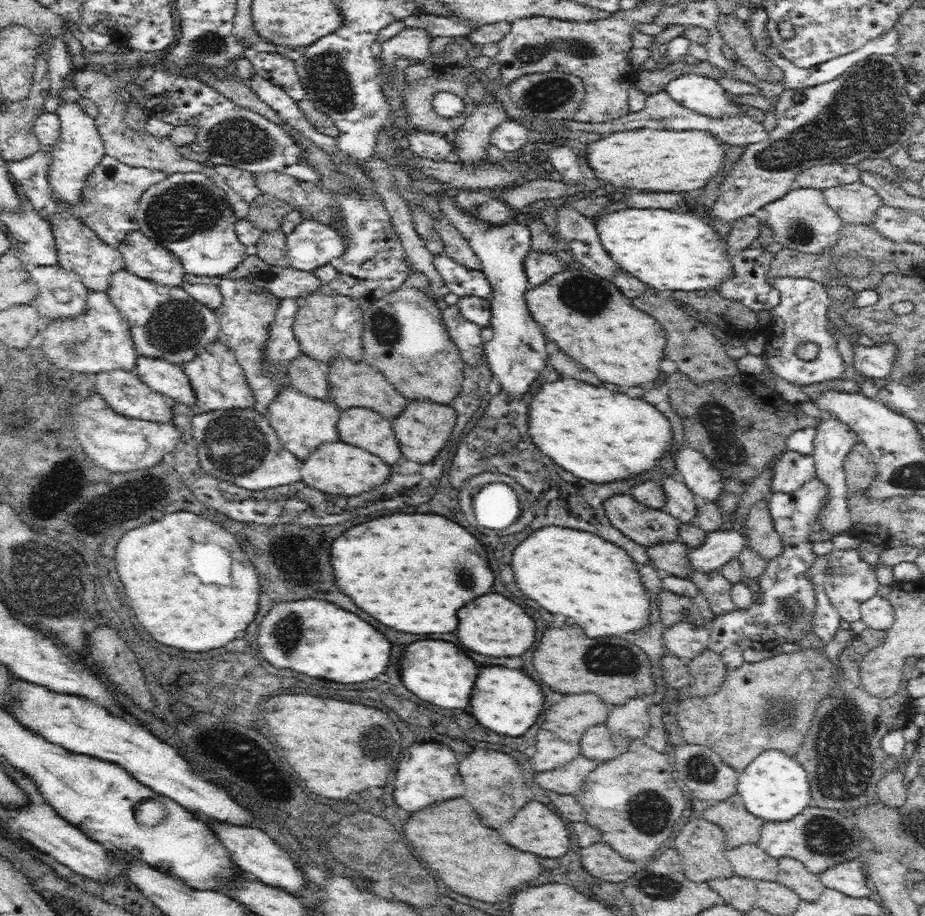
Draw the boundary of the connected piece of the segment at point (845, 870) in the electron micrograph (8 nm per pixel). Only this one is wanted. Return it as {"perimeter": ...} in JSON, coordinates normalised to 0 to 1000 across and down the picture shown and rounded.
{"perimeter":[[[929,938],[906,943],[885,954],[888,964],[923,980],[934,980],[944,974],[938,956],[933,952]]]}

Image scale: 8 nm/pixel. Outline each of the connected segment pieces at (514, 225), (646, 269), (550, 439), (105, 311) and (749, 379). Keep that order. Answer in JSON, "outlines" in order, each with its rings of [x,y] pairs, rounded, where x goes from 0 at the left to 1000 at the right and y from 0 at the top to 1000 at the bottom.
{"outlines":[[[[481,214],[475,215],[477,231],[486,239],[486,242],[493,246],[493,249],[499,254],[501,259],[507,263],[508,270],[516,281],[520,284],[520,295],[528,305],[532,319],[530,321],[530,354],[533,367],[530,372],[524,373],[525,393],[533,410],[537,410],[542,418],[543,426],[548,429],[564,431],[570,428],[573,420],[579,415],[582,408],[590,400],[592,386],[590,385],[590,369],[585,357],[578,352],[568,329],[568,319],[572,316],[570,311],[570,301],[565,296],[565,281],[575,273],[574,253],[569,243],[560,238],[556,238],[542,248],[529,247],[526,243],[515,242],[514,239],[502,235],[489,216]]],[[[733,228],[665,229],[641,238],[649,265],[670,295],[681,297],[701,313],[731,322],[737,318],[772,316],[790,302],[790,283],[786,283],[787,273],[779,269],[786,262],[768,249],[766,240],[761,242],[750,234],[729,231]]],[[[605,413],[600,416],[590,417],[575,431],[570,449],[570,473],[584,493],[592,496],[601,507],[605,507],[614,515],[638,526],[664,526],[703,513],[709,507],[709,502],[722,491],[726,480],[724,461],[705,441],[690,434],[679,434],[668,428],[659,428],[651,421],[644,424],[625,415]]],[[[95,317],[95,341],[91,345],[97,347],[65,347],[56,349],[48,360],[40,362],[45,369],[45,382],[49,389],[52,389],[54,395],[58,395],[61,402],[76,404],[76,406],[91,406],[91,408],[119,406],[128,403],[145,406],[148,386],[142,368],[142,360],[137,353],[136,344],[131,342],[120,330],[114,319]]],[[[731,406],[722,409],[726,448],[739,461],[742,483],[755,490],[761,500],[778,514],[783,523],[796,523],[809,528],[836,500],[845,495],[849,480],[859,468],[880,465],[885,456],[861,450],[858,440],[852,441],[843,429],[835,427],[817,414],[817,409],[799,406],[796,410],[763,419],[748,418],[742,409]]]]}

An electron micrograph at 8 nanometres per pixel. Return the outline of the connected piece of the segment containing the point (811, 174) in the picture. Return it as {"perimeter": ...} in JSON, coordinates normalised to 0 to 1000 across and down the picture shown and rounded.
{"perimeter":[[[889,179],[865,188],[857,202],[865,205],[882,205],[891,210],[898,204],[921,201],[929,197],[930,188],[926,180]]]}

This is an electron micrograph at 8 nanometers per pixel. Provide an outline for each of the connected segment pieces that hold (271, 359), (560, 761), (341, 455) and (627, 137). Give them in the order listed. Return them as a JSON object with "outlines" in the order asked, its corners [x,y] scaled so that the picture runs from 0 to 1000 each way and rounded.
{"outlines":[[[[305,325],[302,328],[302,334],[298,340],[298,347],[291,356],[292,365],[284,379],[284,389],[281,390],[283,396],[281,409],[285,408],[290,414],[295,413],[297,409],[305,409],[309,405],[312,395],[325,388],[325,380],[323,373],[320,371],[317,364],[317,352],[320,337],[323,336],[321,326]]],[[[584,797],[579,808],[582,808],[579,823],[575,828],[577,830],[575,838],[579,843],[603,840],[604,836],[616,832],[628,823],[626,810],[612,809],[603,802],[599,803],[592,797]]],[[[368,480],[344,486],[335,498],[325,503],[324,511],[326,525],[335,528],[337,533],[343,533],[348,537],[363,535],[364,540],[376,539],[376,541],[396,537],[396,533],[415,528],[424,515],[423,508],[417,507],[410,498]]],[[[690,140],[676,144],[664,144],[655,151],[640,155],[634,163],[634,177],[642,183],[646,197],[655,197],[662,203],[677,203],[678,206],[707,207],[710,210],[741,211],[750,207],[754,212],[783,181],[787,158],[776,156],[770,146],[755,142],[706,142]]]]}

